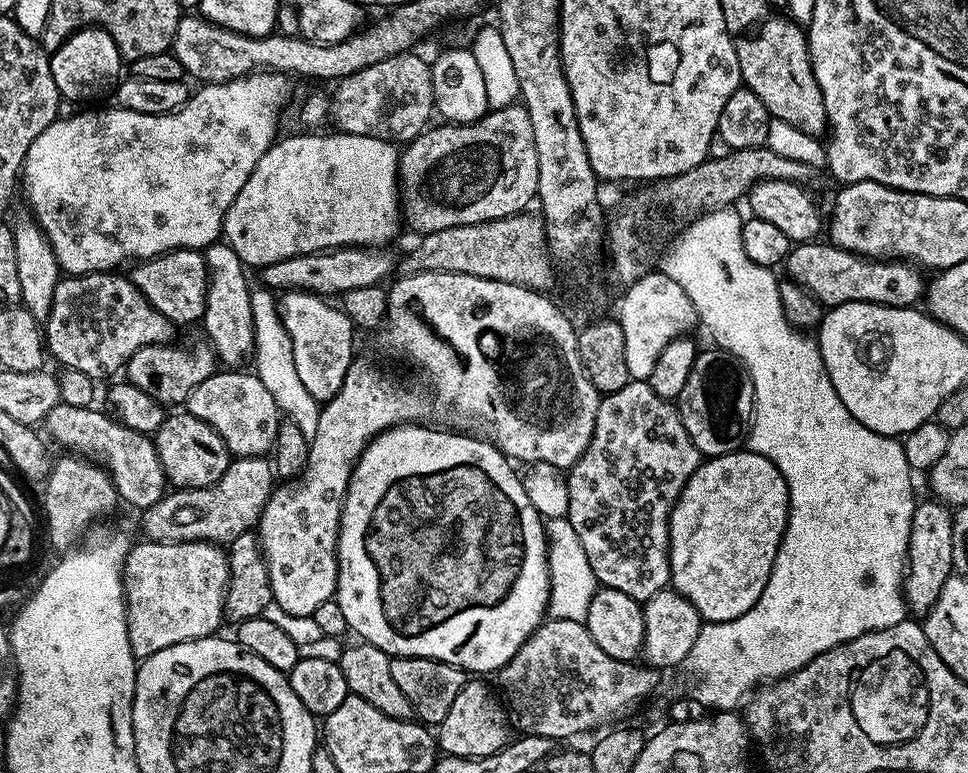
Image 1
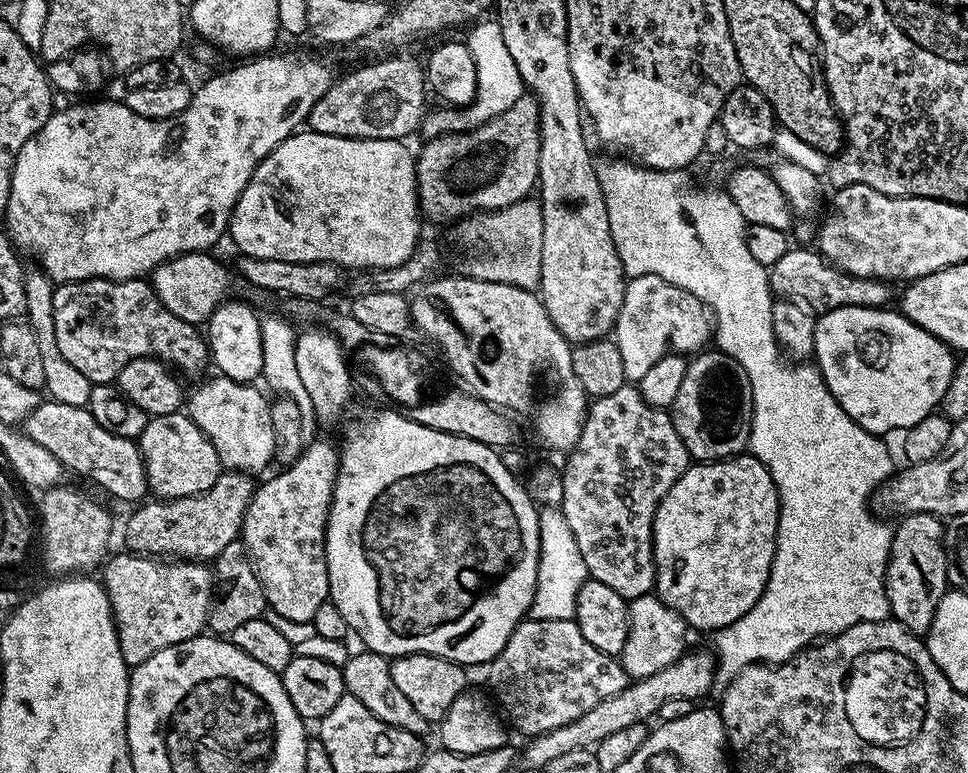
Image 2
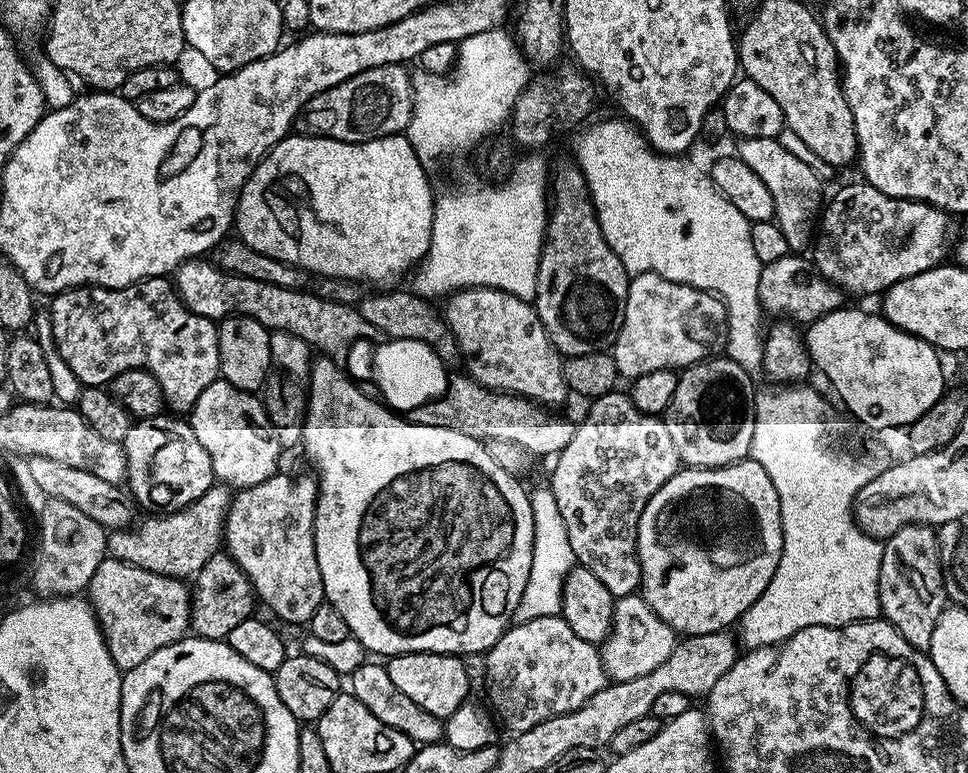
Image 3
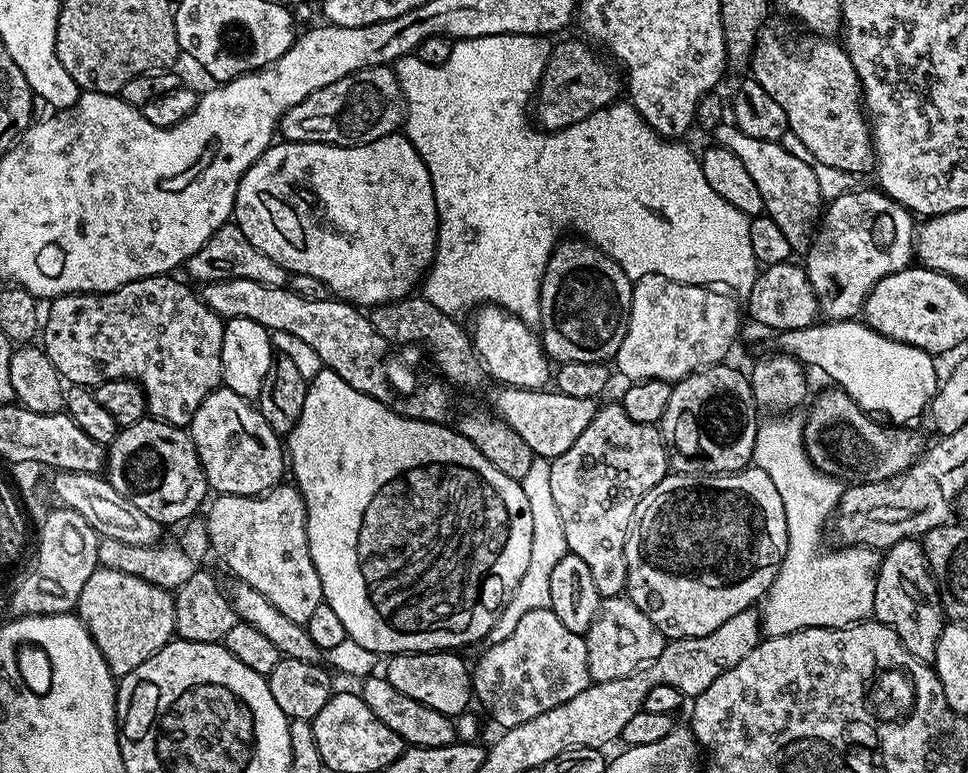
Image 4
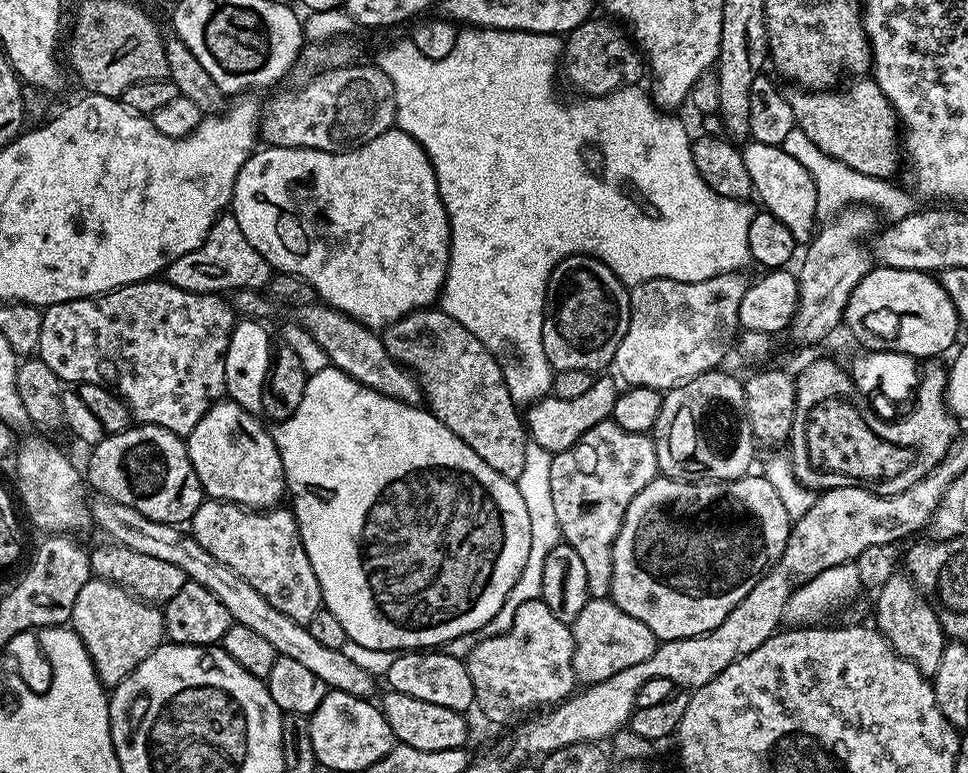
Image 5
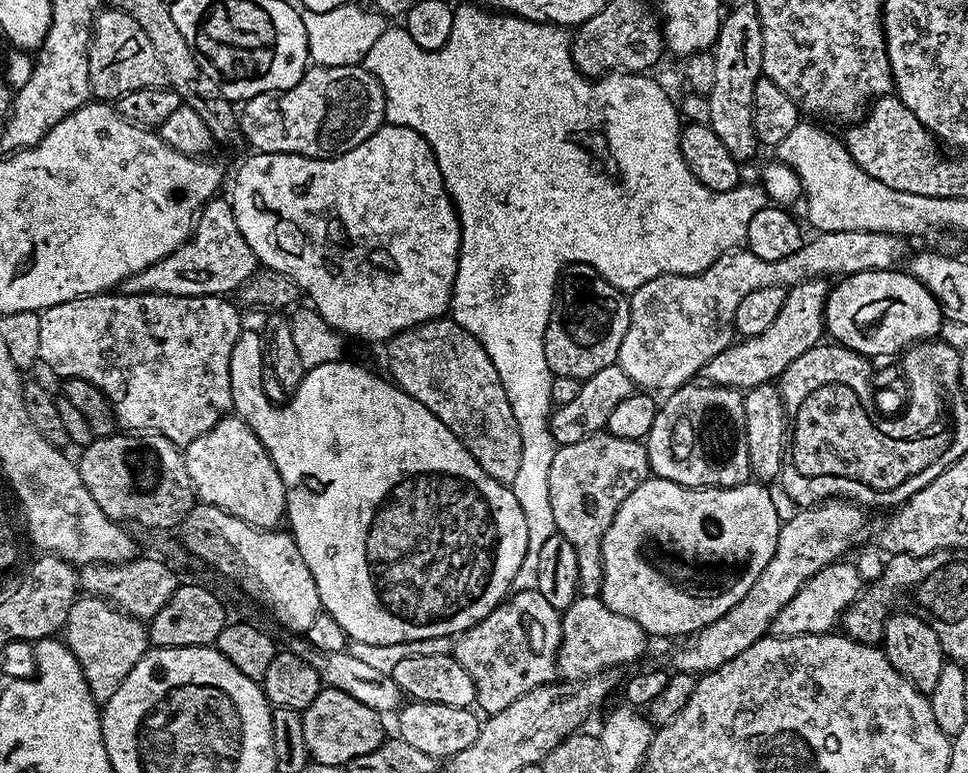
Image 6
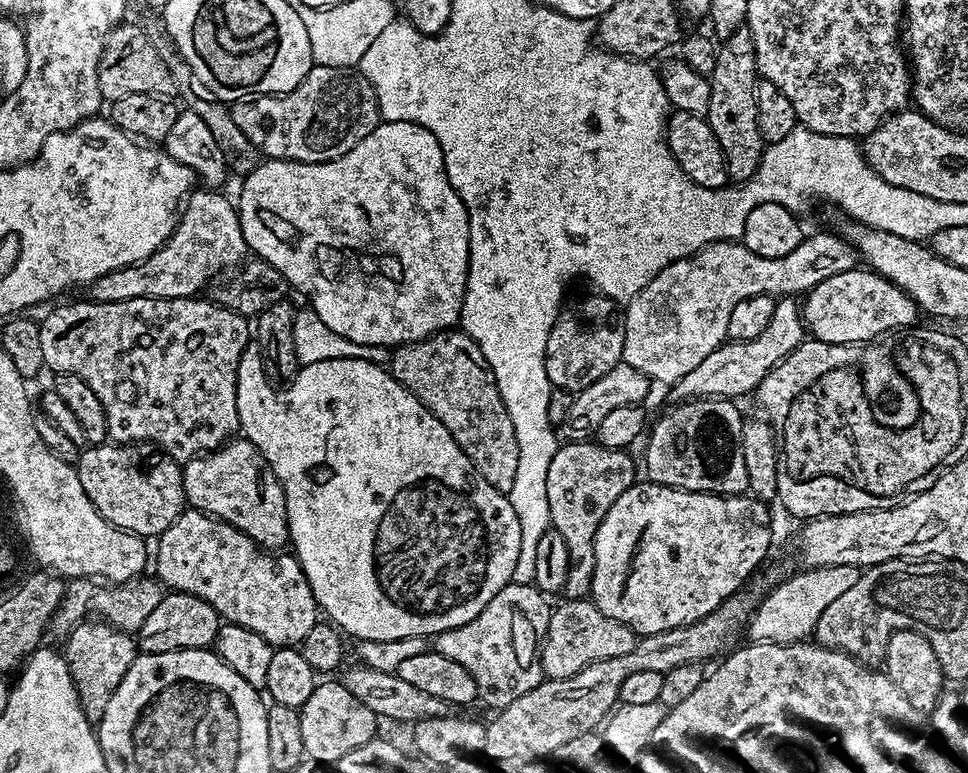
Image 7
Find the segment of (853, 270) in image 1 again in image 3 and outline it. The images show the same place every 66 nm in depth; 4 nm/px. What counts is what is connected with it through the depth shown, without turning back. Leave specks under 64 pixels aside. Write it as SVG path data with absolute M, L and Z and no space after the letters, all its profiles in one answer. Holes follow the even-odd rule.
M789 254L778 258L778 262L770 262L760 269L758 278L758 298L761 309L772 318L783 318L800 326L812 324L827 312L841 307L845 303L845 293L816 269L811 259L800 254Z

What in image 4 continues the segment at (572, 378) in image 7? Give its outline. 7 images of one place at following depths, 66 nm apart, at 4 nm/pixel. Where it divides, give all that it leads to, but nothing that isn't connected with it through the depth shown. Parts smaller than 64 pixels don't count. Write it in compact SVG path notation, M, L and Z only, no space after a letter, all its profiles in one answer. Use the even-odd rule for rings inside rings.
M583 238L568 239L561 239L550 254L540 287L538 328L542 333L544 352L548 355L549 361L557 365L566 362L603 364L615 357L618 346L622 346L622 338L626 338L634 282L624 273L622 266L618 266L618 262L614 262L614 258L607 256L601 248L596 248Z

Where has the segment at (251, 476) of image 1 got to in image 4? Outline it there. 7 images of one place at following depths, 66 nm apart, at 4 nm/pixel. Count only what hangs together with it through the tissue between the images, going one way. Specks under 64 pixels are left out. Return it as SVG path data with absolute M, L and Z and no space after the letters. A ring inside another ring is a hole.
M203 527L190 529L181 538L180 544L131 544L124 539L128 538L121 538L116 534L108 534L101 539L98 546L100 564L105 568L134 574L154 586L169 590L182 587L190 582L190 578L194 578L196 572L201 571L200 559L203 558L204 551L207 553L210 548L210 537Z

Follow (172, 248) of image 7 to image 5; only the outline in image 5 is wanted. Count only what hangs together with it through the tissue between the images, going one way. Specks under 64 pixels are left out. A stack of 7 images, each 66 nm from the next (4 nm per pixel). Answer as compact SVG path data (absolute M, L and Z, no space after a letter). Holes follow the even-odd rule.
M231 214L217 216L202 246L198 246L198 250L190 250L190 254L182 254L182 258L170 262L166 269L168 283L182 290L209 294L232 294L241 288L250 287L264 290L273 275L272 265L264 261L254 246L250 246L246 234L242 234L242 226L238 226L235 216Z

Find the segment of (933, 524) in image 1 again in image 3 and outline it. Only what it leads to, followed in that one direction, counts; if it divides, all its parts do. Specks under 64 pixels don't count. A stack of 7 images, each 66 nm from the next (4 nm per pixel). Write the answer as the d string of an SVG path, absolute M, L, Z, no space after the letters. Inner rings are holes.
M911 524L910 526L902 526L902 530L898 530L894 535L883 541L884 553L882 554L882 566L878 574L878 598L880 599L880 610L883 619L887 620L898 630L898 634L902 634L902 638L906 638L906 642L910 642L910 646L926 650L930 646L930 638L934 634L934 626L938 626L938 618L944 613L946 605L949 603L948 595L944 589L944 570L945 561L942 559L942 548L940 552L940 540L936 537L937 529L927 524Z

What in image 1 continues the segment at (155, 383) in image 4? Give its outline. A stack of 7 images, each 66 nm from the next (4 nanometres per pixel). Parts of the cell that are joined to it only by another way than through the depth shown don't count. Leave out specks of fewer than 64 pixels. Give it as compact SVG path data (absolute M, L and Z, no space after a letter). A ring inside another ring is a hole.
M115 271L110 272L88 272L84 276L65 275L57 282L54 290L53 305L50 306L48 318L42 324L44 343L49 357L52 356L65 369L72 369L86 374L92 381L100 382L103 376L112 376L116 371L123 369L142 346L151 344L166 344L173 339L172 336L178 332L177 325L166 318L134 285L127 275L116 276Z

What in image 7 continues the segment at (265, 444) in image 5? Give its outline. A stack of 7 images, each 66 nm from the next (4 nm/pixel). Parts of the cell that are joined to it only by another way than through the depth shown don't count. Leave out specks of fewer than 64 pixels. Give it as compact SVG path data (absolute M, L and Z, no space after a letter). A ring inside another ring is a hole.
M233 438L227 444L217 448L215 452L209 452L187 461L183 465L182 471L184 474L184 498L193 509L236 527L248 535L261 549L280 550L274 548L280 548L283 544L289 543L284 491L274 470L266 462L266 458L250 441L243 438Z

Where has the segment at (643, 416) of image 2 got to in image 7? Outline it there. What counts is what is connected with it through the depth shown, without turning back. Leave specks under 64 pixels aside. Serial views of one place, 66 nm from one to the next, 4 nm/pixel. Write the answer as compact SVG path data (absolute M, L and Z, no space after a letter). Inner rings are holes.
M564 442L557 447L554 462L550 462L550 471L546 473L546 502L550 502L551 527L562 534L566 542L566 554L570 554L570 568L566 570L566 582L562 593L564 600L582 600L591 593L594 582L594 538L602 518L618 502L620 495L637 483L638 464L628 457L622 448L607 448L595 442Z

